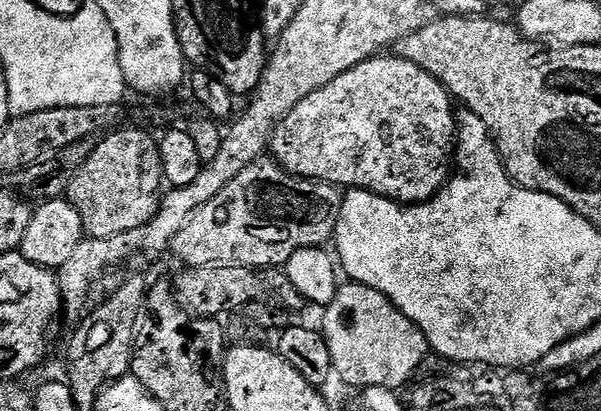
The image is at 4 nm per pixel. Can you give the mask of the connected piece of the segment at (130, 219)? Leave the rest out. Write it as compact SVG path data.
M125 126L114 130L93 145L91 158L83 162L83 170L75 174L71 182L67 199L79 210L79 218L85 227L85 236L89 238L111 238L115 234L127 234L127 230L139 230L157 212L163 195L163 177L158 141L146 129Z

